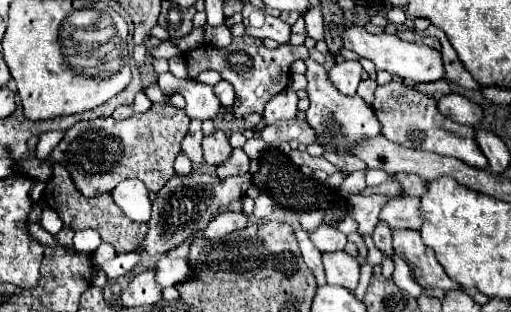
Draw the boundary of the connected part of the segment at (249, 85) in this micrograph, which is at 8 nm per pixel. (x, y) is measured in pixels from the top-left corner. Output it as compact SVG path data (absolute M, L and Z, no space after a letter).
M248 34L244 36L236 36L232 38L232 44L226 48L212 48L212 46L200 46L192 52L186 54L186 64L190 70L190 76L196 76L202 70L216 70L222 80L230 82L234 86L236 92L236 102L232 106L234 118L242 120L248 114L262 114L264 104L276 96L278 92L286 90L290 84L290 64L294 60L306 60L309 57L309 51L306 50L305 45L293 46L286 44L286 46L278 46L274 50L266 48L262 40L252 38Z

